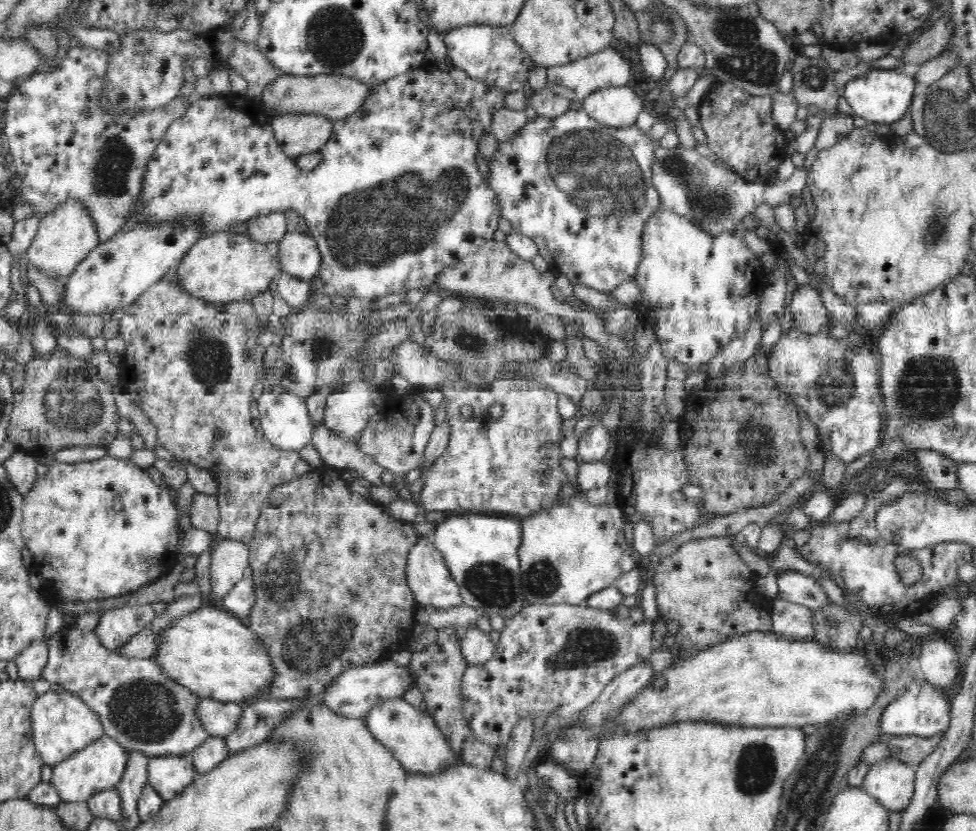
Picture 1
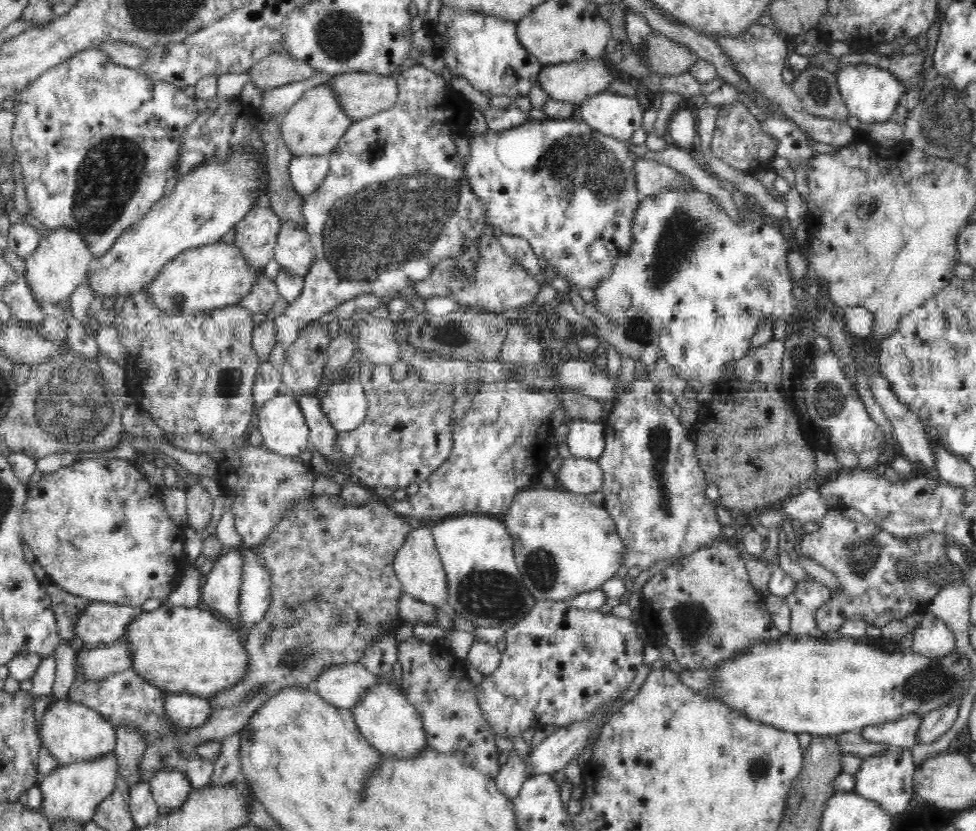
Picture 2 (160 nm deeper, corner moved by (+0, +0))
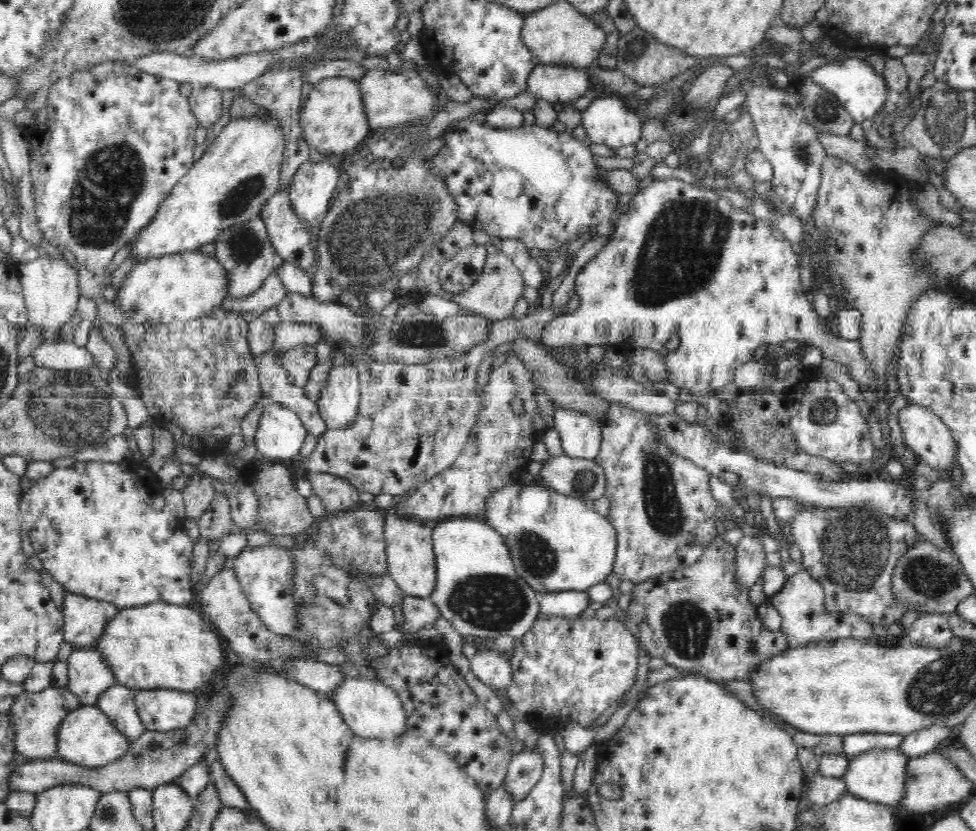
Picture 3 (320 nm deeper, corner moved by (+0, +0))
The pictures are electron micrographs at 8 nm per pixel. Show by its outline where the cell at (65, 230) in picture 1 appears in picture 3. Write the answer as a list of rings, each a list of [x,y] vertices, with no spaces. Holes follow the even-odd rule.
[[[49,254],[39,256],[26,263],[16,263],[21,278],[25,309],[27,310],[27,325],[33,324],[42,334],[42,344],[46,339],[59,340],[62,326],[70,323],[76,314],[77,302],[81,297],[78,286],[78,275],[74,267],[61,256],[55,259]]]

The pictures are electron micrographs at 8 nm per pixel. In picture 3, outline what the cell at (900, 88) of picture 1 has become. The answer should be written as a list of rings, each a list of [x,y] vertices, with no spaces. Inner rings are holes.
[[[847,58],[846,60],[822,64],[820,68],[810,72],[807,77],[824,90],[834,93],[840,104],[844,105],[844,108],[857,123],[874,116],[882,108],[882,104],[886,102],[888,85],[884,84],[884,78],[880,78],[866,61],[858,60],[858,58]]]

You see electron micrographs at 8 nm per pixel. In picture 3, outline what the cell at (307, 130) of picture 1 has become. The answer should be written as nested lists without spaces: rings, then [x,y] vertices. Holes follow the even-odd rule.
[[[330,77],[317,82],[299,112],[298,124],[307,146],[313,146],[326,156],[342,154],[346,149],[354,148],[354,144],[358,144],[370,128],[357,81],[348,77]]]

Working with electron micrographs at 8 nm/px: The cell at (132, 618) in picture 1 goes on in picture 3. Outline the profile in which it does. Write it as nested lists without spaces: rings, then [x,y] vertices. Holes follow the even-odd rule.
[[[66,591],[63,597],[63,631],[65,641],[73,648],[90,648],[98,638],[102,638],[106,624],[121,610],[115,604],[70,591]]]

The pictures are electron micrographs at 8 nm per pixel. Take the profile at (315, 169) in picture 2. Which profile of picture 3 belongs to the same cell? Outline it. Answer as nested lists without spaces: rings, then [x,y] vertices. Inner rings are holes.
[[[310,157],[298,170],[288,188],[291,207],[301,220],[317,220],[326,212],[338,184],[338,171],[327,159],[312,163]]]

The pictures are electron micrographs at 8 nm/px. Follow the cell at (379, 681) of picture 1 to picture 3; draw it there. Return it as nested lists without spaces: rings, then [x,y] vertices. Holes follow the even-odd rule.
[[[309,660],[296,662],[289,668],[288,678],[311,688],[317,692],[324,692],[328,698],[344,680],[348,680],[340,673],[337,665]]]

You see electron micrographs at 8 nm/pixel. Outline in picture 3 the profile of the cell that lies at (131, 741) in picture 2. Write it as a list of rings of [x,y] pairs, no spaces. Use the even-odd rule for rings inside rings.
[[[116,684],[107,688],[95,702],[130,742],[134,742],[145,731],[135,707],[135,698],[135,691],[131,688]]]

